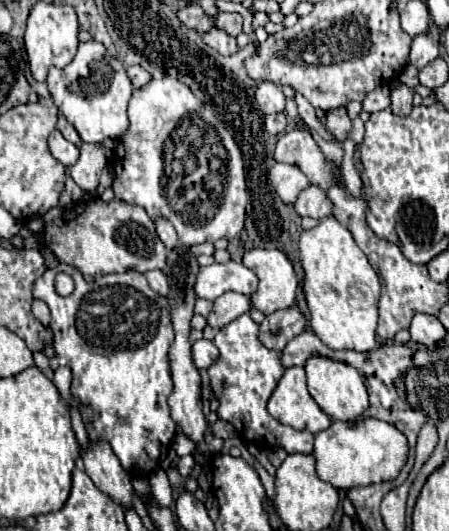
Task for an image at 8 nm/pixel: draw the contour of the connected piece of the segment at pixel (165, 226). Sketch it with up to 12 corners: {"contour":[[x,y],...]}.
{"contour":[[156,218],[156,232],[168,250],[178,246],[174,226],[166,218]]}

